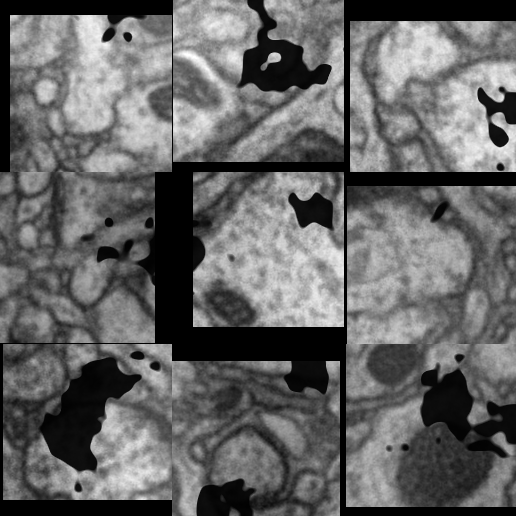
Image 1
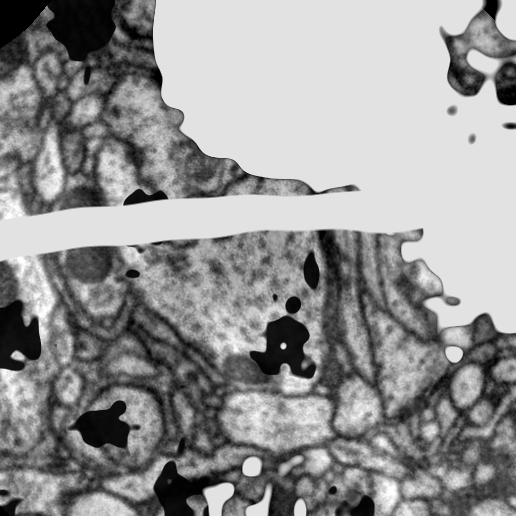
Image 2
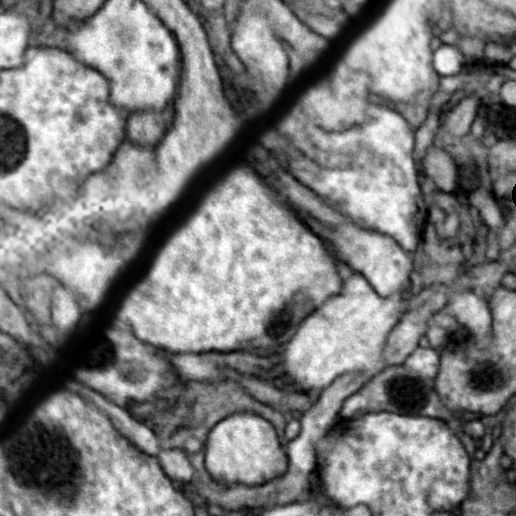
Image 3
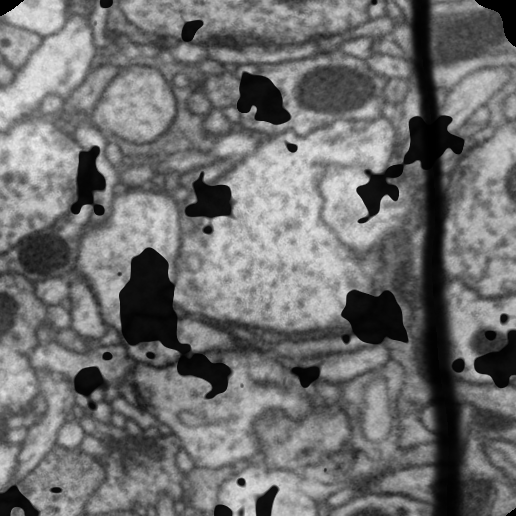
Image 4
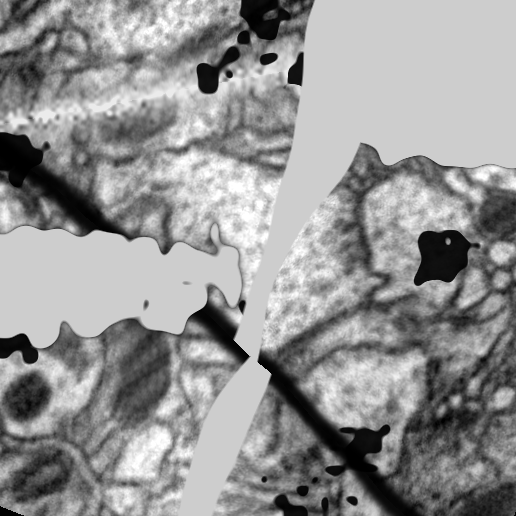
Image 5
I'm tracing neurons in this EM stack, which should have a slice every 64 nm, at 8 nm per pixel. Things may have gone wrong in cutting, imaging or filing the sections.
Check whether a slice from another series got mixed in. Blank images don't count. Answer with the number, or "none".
none

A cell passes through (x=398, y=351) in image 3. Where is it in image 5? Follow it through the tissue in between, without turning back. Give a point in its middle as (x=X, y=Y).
(x=476, y=286)

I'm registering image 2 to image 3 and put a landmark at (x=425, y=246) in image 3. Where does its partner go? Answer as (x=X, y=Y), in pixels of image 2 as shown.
(x=400, y=422)

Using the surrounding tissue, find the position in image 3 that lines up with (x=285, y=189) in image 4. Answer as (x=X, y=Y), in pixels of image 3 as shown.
(x=179, y=294)

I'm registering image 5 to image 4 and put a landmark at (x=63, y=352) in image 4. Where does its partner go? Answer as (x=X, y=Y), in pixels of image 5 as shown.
(x=500, y=314)

